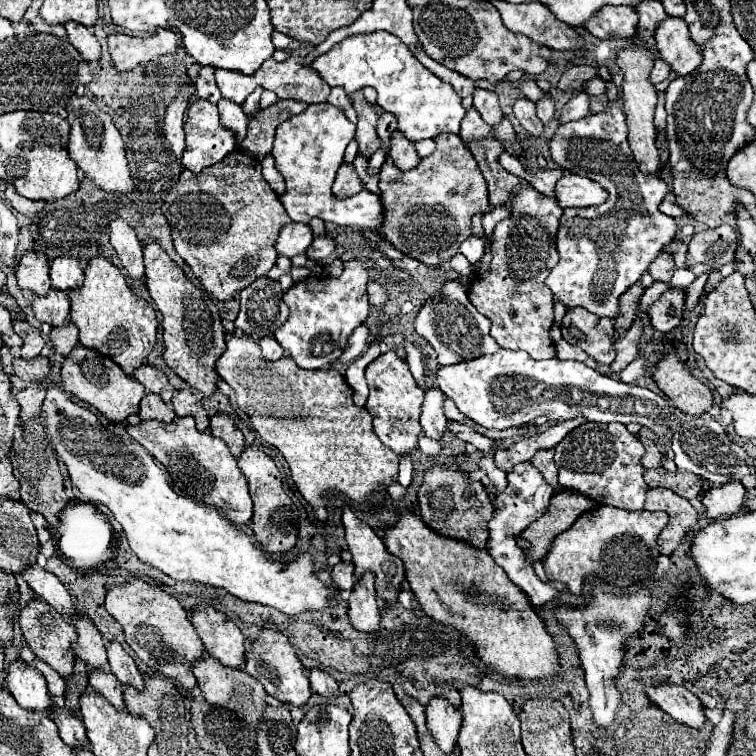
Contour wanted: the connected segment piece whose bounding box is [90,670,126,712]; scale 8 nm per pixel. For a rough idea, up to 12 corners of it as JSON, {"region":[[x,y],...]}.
{"region":[[108,670],[90,672],[90,688],[126,710],[122,684]]}

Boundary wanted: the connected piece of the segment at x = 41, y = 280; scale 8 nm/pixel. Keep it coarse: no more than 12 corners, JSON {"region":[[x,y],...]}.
{"region":[[26,252],[16,268],[20,290],[50,292],[50,266],[44,254]]}

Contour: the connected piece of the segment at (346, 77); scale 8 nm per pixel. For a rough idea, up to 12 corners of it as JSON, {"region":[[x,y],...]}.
{"region":[[390,32],[344,38],[314,60],[330,86],[376,88],[412,142],[466,114]]}

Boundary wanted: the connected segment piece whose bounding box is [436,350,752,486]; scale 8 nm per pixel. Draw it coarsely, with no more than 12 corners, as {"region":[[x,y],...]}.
{"region":[[522,350],[440,368],[464,416],[504,430],[546,416],[638,422],[676,466],[752,474],[714,418],[576,360]]}

